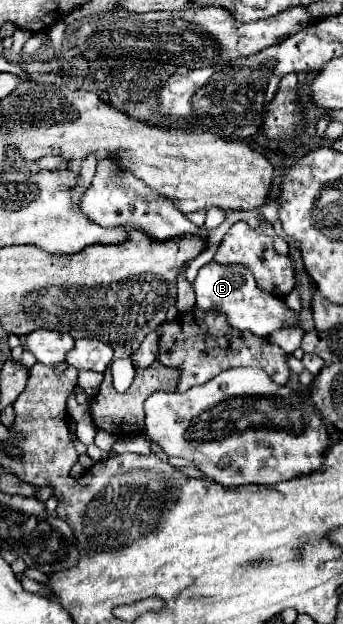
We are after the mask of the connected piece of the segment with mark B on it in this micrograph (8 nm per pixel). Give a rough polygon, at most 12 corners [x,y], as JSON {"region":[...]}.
{"region":[[208,262],[196,306],[268,336],[298,316],[244,266]]}

